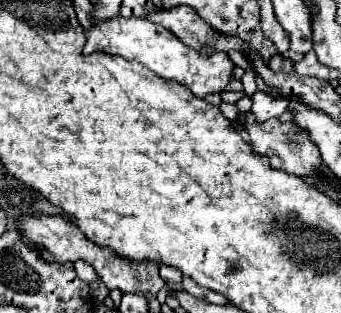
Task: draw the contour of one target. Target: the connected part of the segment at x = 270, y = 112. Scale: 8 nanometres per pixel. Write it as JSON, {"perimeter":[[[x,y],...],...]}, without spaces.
{"perimeter":[[[257,91],[253,95],[253,107],[251,113],[259,119],[259,121],[267,121],[271,117],[279,117],[289,109],[289,101],[281,99],[281,97],[271,97],[265,91]]]}

